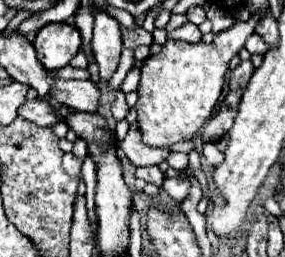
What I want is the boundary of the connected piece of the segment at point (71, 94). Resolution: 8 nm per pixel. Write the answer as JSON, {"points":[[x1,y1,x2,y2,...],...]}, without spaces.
{"points":[[52,72,54,88,46,94,46,102,50,104,66,104,74,110,96,112,100,104,100,90,90,80,64,80,56,72]]}

